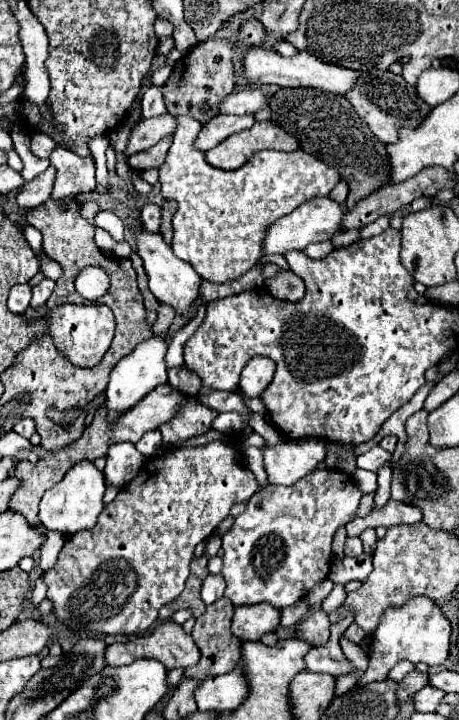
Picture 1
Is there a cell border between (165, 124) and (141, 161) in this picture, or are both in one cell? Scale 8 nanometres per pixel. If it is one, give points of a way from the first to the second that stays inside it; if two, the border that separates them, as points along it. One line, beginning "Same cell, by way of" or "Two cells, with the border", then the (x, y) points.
Two cells, with the border (128, 160), (131, 155), (156, 145), (167, 135), (173, 136)

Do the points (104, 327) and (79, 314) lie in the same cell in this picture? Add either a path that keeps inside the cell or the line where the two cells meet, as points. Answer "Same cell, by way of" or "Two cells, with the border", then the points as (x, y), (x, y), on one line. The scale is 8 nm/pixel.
Same cell, by way of (99, 327)

